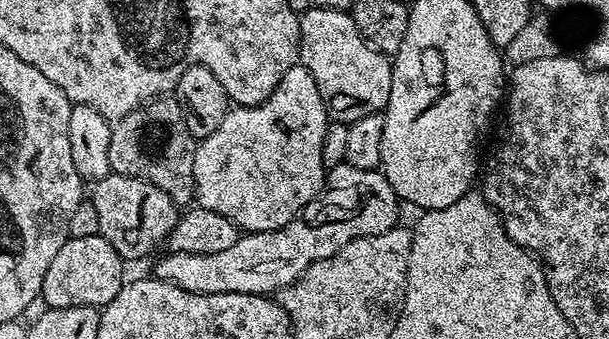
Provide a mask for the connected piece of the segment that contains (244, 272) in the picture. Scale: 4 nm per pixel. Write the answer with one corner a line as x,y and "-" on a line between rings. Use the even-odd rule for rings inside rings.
343,163
328,170
324,185
320,194
322,206
311,215
310,221
295,219
267,233
246,233
239,236
233,247
216,255
167,252
166,257
155,263
153,276
160,281
171,281
189,293
274,295
296,283
314,261
328,259
356,239
375,237
399,224
398,196
378,169
360,169

